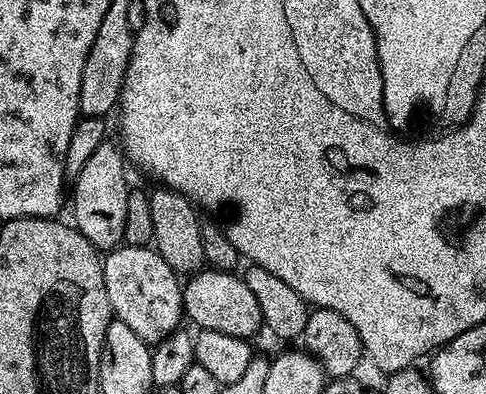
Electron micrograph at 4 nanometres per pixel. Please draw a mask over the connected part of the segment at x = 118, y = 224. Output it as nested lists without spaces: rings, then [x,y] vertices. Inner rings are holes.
[[[105,141],[85,162],[79,175],[72,180],[74,187],[73,226],[99,252],[109,253],[123,242],[126,235],[126,218],[130,215],[130,187],[126,184],[127,160],[123,152],[110,141]]]

